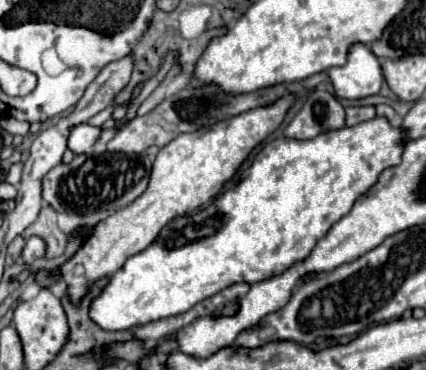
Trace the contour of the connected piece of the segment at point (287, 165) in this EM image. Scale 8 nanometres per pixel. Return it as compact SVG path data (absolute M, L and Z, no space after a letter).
M375 117L355 127L327 131L309 141L279 137L265 143L255 155L251 167L241 173L235 187L219 195L209 207L193 215L173 219L161 229L159 237L147 249L131 255L125 265L109 277L105 289L89 305L91 321L105 331L125 331L181 315L229 285L257 283L289 269L293 263L309 257L317 241L327 235L329 227L337 223L341 215L349 213L349 207L353 207L357 197L373 187L377 175L385 167L401 161L401 151L403 131L399 127L391 127L385 117Z

